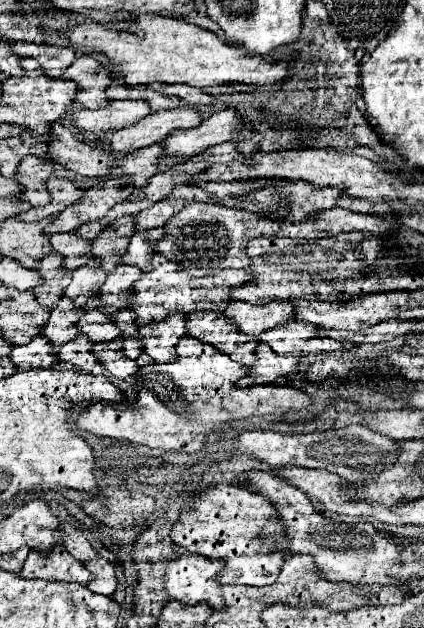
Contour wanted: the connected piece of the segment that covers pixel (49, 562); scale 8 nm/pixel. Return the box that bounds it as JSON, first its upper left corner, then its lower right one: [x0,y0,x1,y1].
[19,545,91,585]

